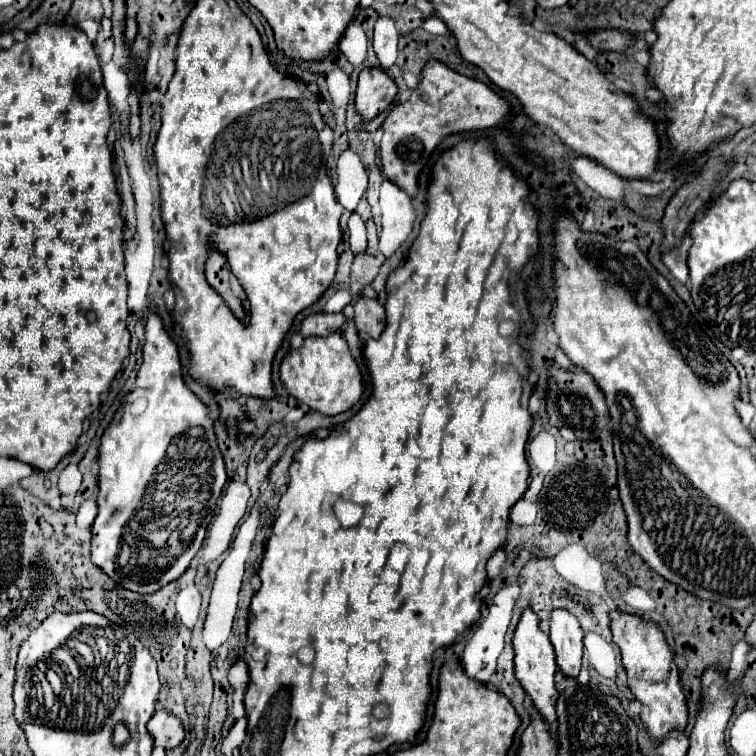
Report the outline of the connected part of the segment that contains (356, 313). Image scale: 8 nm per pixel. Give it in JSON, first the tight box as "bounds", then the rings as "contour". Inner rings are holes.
{"bounds":[353,295,387,339],"contour":[[[359,295],[357,301],[353,301],[353,321],[357,331],[367,333],[373,339],[377,339],[387,327],[385,309],[379,299],[369,299],[365,295]]]}

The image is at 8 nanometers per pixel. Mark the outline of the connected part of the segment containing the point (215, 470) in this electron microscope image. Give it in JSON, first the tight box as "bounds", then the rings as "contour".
{"bounds":[91,305,227,593],"contour":[[[155,305],[147,311],[143,363],[135,379],[135,389],[125,397],[125,403],[105,429],[99,461],[99,513],[93,523],[91,559],[125,589],[153,593],[165,583],[181,577],[189,567],[205,539],[207,525],[215,515],[217,499],[227,483],[225,461],[215,435],[215,421],[209,417],[209,407],[187,387],[181,375],[179,347],[165,331]]]}

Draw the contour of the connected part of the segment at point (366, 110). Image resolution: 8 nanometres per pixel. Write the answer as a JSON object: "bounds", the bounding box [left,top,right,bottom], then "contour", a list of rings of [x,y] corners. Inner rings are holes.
{"bounds":[355,67,397,121],"contour":[[[365,67],[359,73],[355,107],[365,121],[385,111],[397,95],[397,85],[381,67]]]}

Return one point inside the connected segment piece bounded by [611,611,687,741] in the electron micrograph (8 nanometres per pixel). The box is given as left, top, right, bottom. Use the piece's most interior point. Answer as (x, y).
(652, 676)

